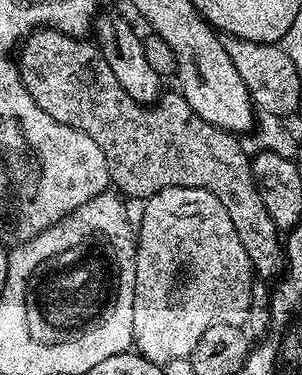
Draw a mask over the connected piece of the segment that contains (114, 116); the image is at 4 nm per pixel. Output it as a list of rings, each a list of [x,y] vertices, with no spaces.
[[[36,29],[21,42],[20,53],[19,68],[23,85],[35,103],[39,103],[39,107],[43,107],[51,119],[67,127],[75,127],[99,143],[99,151],[103,151],[103,159],[107,159],[110,182],[118,194],[129,199],[144,199],[167,187],[195,187],[211,191],[211,195],[215,195],[215,199],[227,207],[227,215],[231,215],[231,223],[235,223],[239,243],[243,243],[243,251],[247,251],[247,259],[251,259],[254,274],[261,279],[270,279],[273,276],[276,278],[284,270],[282,234],[259,199],[250,154],[245,154],[244,147],[237,142],[240,140],[234,134],[207,123],[207,119],[199,119],[199,115],[191,111],[187,99],[177,91],[166,92],[156,105],[135,103],[135,99],[131,99],[131,95],[119,87],[111,67],[107,67],[107,59],[103,59],[96,44],[85,37],[72,37],[58,29]]]

